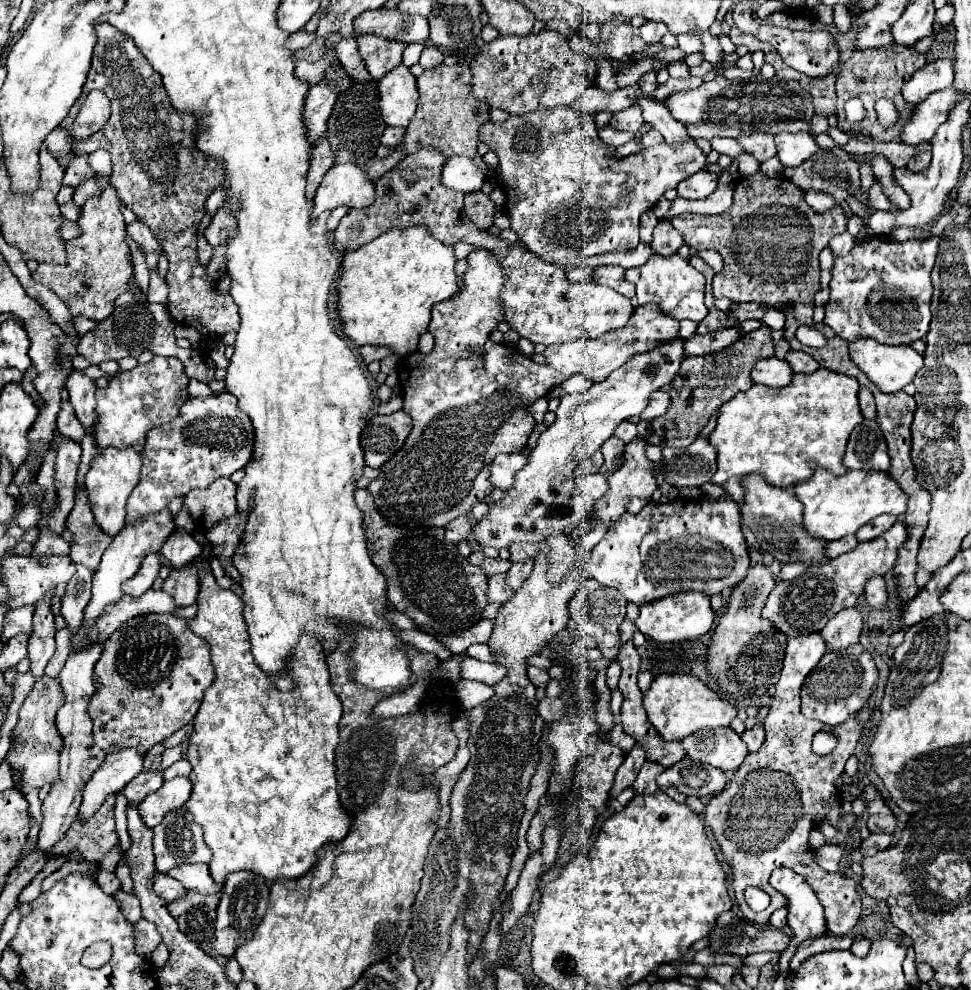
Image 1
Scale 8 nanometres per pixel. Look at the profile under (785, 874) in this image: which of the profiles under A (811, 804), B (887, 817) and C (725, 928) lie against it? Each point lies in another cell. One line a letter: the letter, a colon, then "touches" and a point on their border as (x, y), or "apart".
A: touches (808, 885)
B: apart
C: touches (789, 943)

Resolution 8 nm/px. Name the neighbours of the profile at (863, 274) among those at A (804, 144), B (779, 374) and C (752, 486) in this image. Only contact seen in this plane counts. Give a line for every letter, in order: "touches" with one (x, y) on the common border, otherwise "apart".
A: apart
B: apart
C: apart

